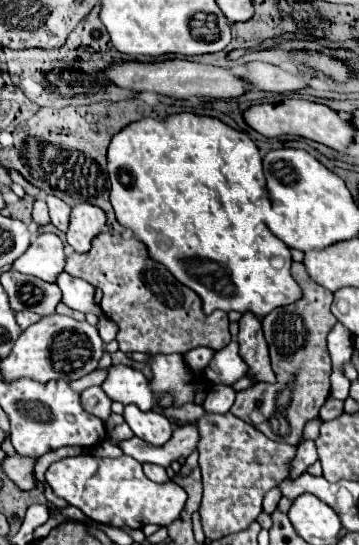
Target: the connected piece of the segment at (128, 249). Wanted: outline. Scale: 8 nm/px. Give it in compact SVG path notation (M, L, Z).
M101 232L87 254L71 252L67 256L65 272L101 288L101 310L119 326L117 342L125 354L183 354L197 346L221 350L231 340L227 314L215 310L211 316L205 316L201 298L183 286L163 264L149 258L147 246L137 238L117 238Z

